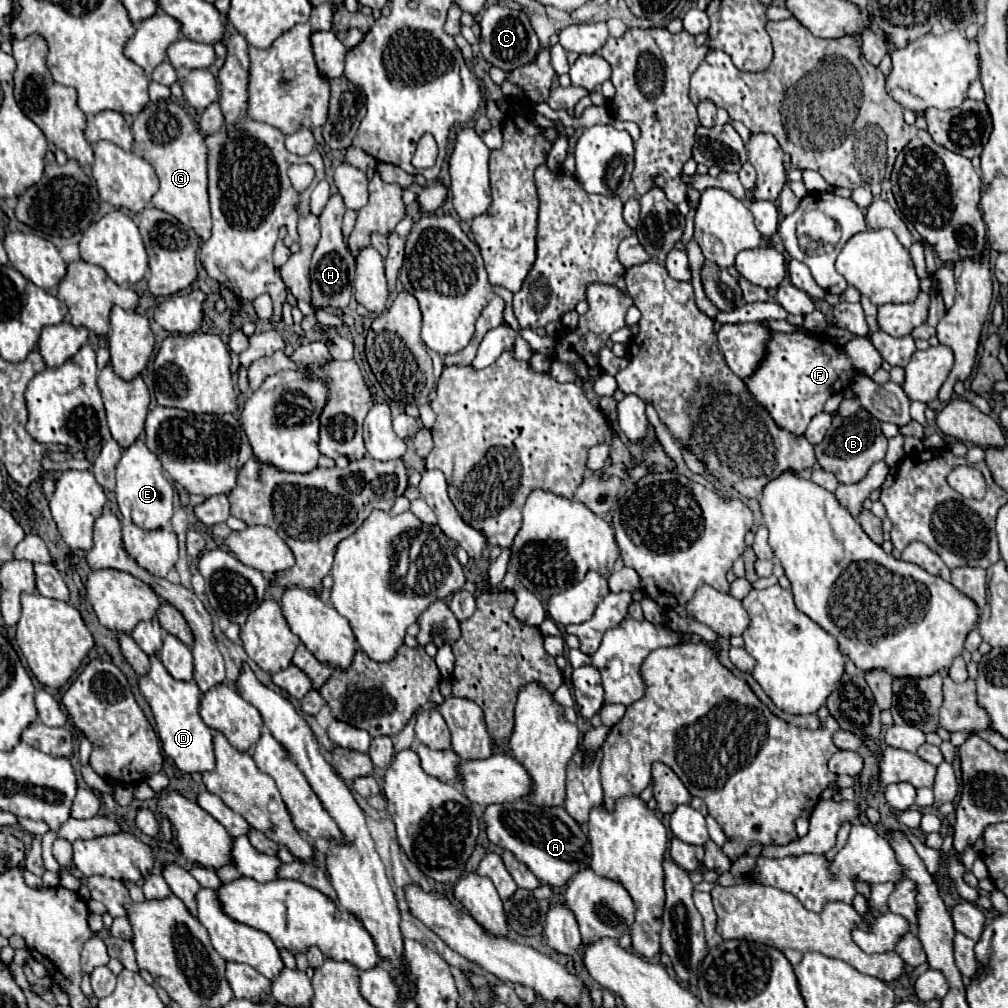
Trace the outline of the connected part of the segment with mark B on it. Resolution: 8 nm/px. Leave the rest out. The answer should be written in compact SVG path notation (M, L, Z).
M860 409L852 417L834 415L824 441L818 443L814 451L820 467L826 471L832 471L840 483L858 483L864 479L864 475L876 461L884 459L886 447L888 447L888 441L880 429L880 421L872 417L866 409Z

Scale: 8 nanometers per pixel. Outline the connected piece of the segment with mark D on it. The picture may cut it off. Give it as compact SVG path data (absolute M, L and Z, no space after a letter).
M150 655L150 671L138 679L138 687L154 713L162 749L168 757L174 759L176 767L184 773L212 771L214 769L212 731L206 727L206 723L198 713L200 697L202 697L198 685L194 681L178 681L170 677L162 661L156 655Z

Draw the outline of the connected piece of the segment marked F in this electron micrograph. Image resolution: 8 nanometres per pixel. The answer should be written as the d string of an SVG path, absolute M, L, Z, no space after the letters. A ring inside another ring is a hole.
M774 333L768 343L768 355L746 385L782 429L804 435L810 419L822 413L824 403L834 393L846 389L856 373L872 377L880 365L882 357L866 337L856 337L844 347L838 347L830 339L820 339L820 335L814 333Z

